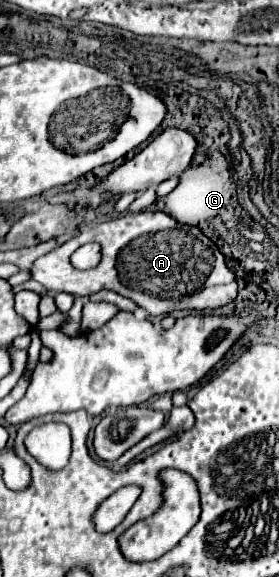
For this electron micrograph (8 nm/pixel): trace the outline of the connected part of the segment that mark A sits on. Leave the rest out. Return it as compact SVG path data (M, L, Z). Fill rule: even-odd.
M140 211L140 213L128 213L124 217L116 217L104 223L96 223L90 227L84 227L76 237L66 241L64 245L56 247L54 251L38 257L34 261L34 267L30 269L32 279L42 283L48 291L58 293L66 291L72 295L88 297L90 293L112 289L128 299L132 299L138 307L146 309L150 315L170 315L174 311L210 311L228 305L236 299L236 279L232 271L224 263L224 255L218 251L218 247L202 233L198 227L192 225L180 225L170 215L162 211ZM84 243L100 243L102 259L96 267L80 271L70 263L70 255L82 247Z

